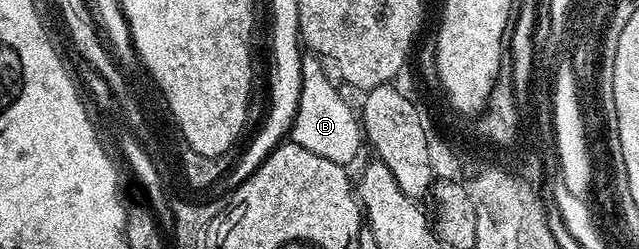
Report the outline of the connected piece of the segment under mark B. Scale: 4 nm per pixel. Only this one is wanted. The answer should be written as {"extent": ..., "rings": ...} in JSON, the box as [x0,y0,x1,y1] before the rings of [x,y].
{"extent":[294,51,365,166],"rings":[[[307,51],[303,53],[301,63],[301,95],[299,106],[295,112],[294,128],[299,129],[297,143],[305,147],[305,151],[313,151],[313,155],[321,155],[321,159],[329,159],[329,163],[350,166],[350,161],[359,153],[359,144],[364,144],[365,138],[361,132],[361,121],[351,110],[351,105],[335,90],[333,82],[327,78],[323,70],[324,62],[316,54]]]}

